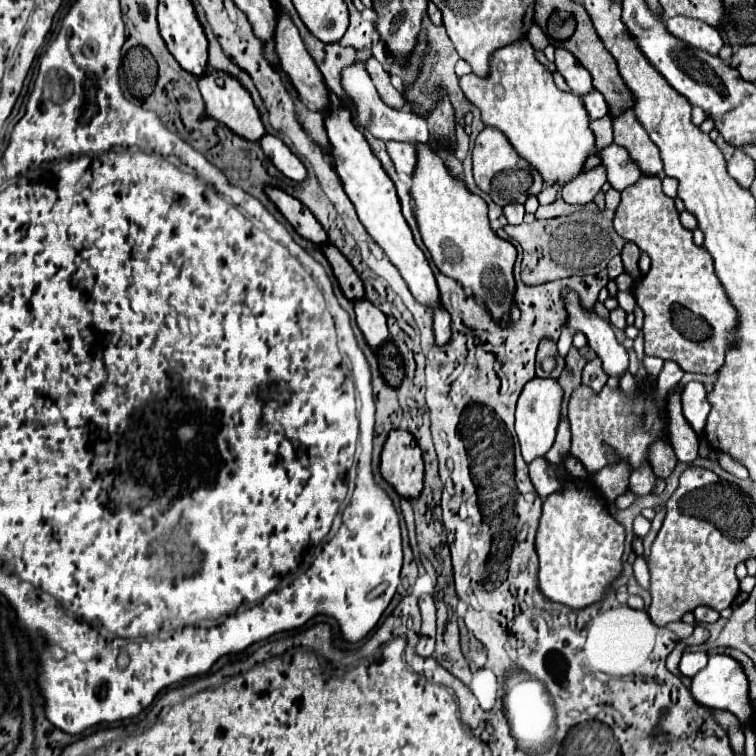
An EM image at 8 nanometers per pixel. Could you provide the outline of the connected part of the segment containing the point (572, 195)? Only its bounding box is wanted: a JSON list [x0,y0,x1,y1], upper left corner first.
[561,166,605,204]

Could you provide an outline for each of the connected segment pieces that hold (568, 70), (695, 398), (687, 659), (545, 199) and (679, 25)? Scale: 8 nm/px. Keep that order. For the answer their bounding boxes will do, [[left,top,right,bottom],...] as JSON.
[[555,48,593,96],[681,382,711,436],[679,652,707,678],[537,184,561,205],[665,16,723,54]]

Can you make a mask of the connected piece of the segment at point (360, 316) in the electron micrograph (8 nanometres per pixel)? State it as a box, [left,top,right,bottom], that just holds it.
[355,300,389,352]

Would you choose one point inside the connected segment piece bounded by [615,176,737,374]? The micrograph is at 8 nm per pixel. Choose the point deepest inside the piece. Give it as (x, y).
(688, 318)

